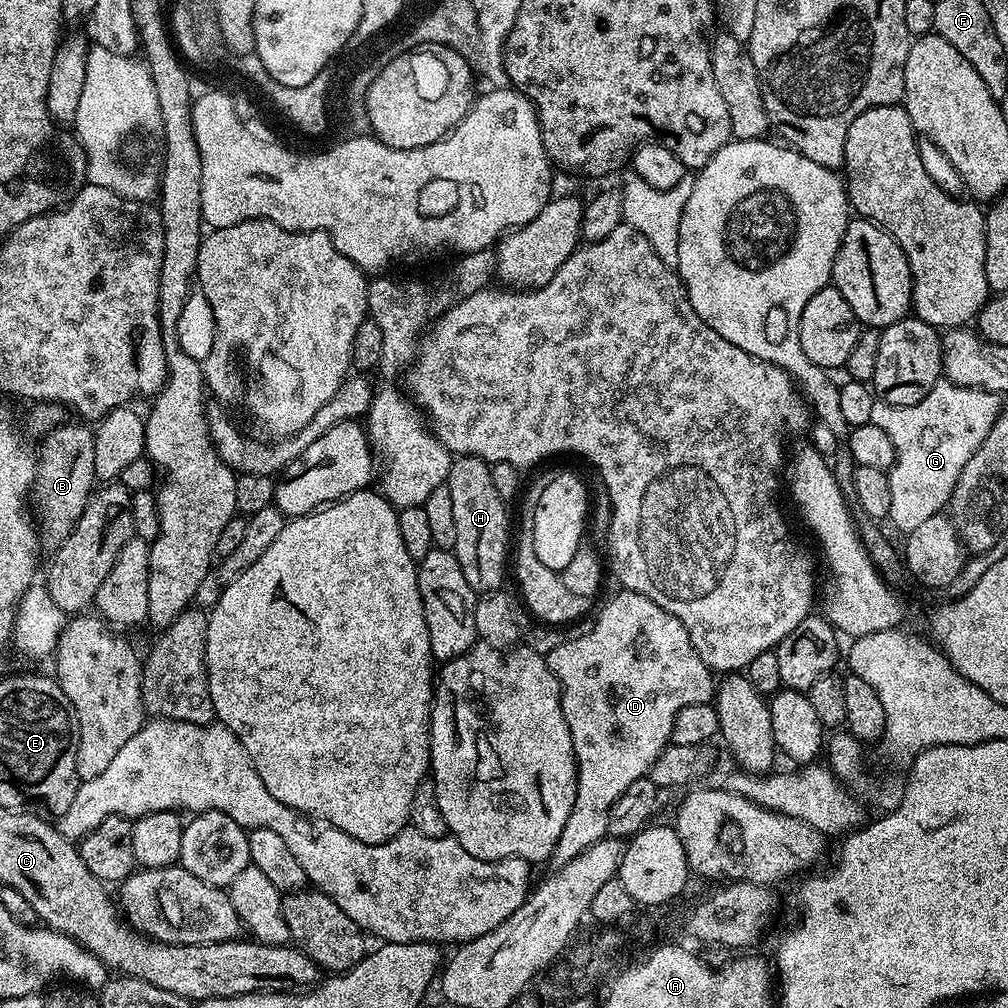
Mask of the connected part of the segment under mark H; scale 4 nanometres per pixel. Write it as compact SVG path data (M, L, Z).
M456 456L450 466L448 475L450 498L454 498L454 527L458 538L454 549L458 558L458 566L462 566L462 574L466 574L466 582L477 594L495 592L504 580L504 567L510 564L510 536L508 540L508 508L509 505L498 498L498 489L494 486L492 465L477 456Z

